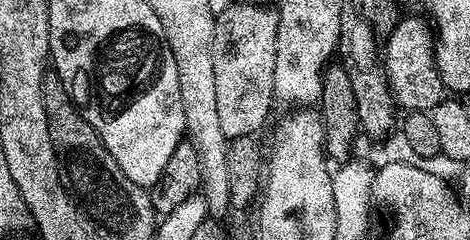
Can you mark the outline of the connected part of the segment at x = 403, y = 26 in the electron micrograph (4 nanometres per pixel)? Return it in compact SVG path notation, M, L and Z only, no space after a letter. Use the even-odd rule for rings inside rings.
M401 16L382 45L382 60L388 76L388 86L392 89L392 97L397 106L404 111L430 111L446 97L436 66L434 33L429 22L421 17Z

